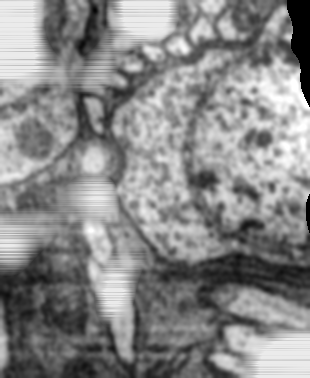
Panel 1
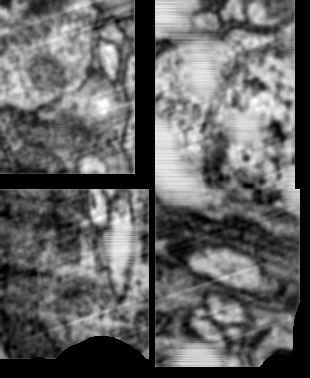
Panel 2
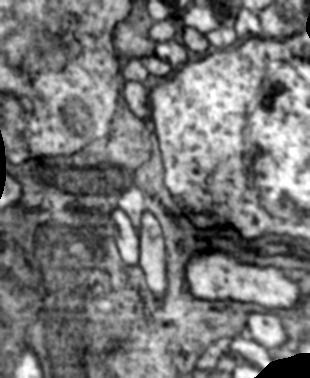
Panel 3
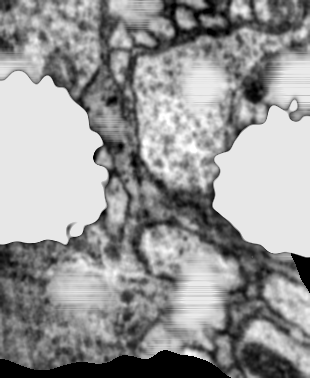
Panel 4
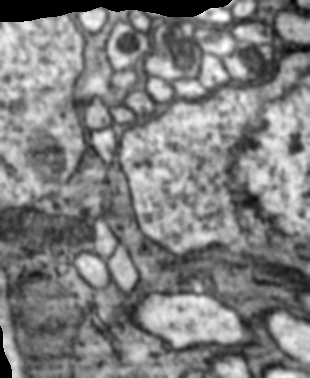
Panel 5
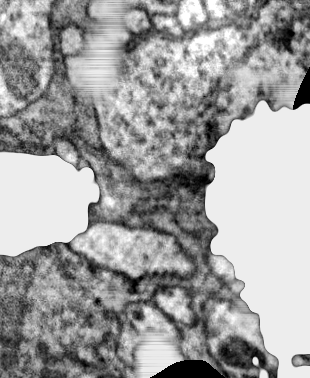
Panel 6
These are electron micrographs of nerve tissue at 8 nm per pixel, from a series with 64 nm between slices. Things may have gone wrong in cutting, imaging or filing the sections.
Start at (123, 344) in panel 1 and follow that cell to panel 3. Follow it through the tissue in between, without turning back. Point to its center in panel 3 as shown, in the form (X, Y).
(152, 242)

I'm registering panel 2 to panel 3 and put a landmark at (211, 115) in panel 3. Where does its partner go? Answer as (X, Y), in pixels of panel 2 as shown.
(184, 95)

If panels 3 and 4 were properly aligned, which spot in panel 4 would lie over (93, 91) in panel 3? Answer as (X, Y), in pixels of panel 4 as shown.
(80, 58)

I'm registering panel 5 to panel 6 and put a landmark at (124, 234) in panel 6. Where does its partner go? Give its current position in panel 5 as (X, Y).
(164, 300)

